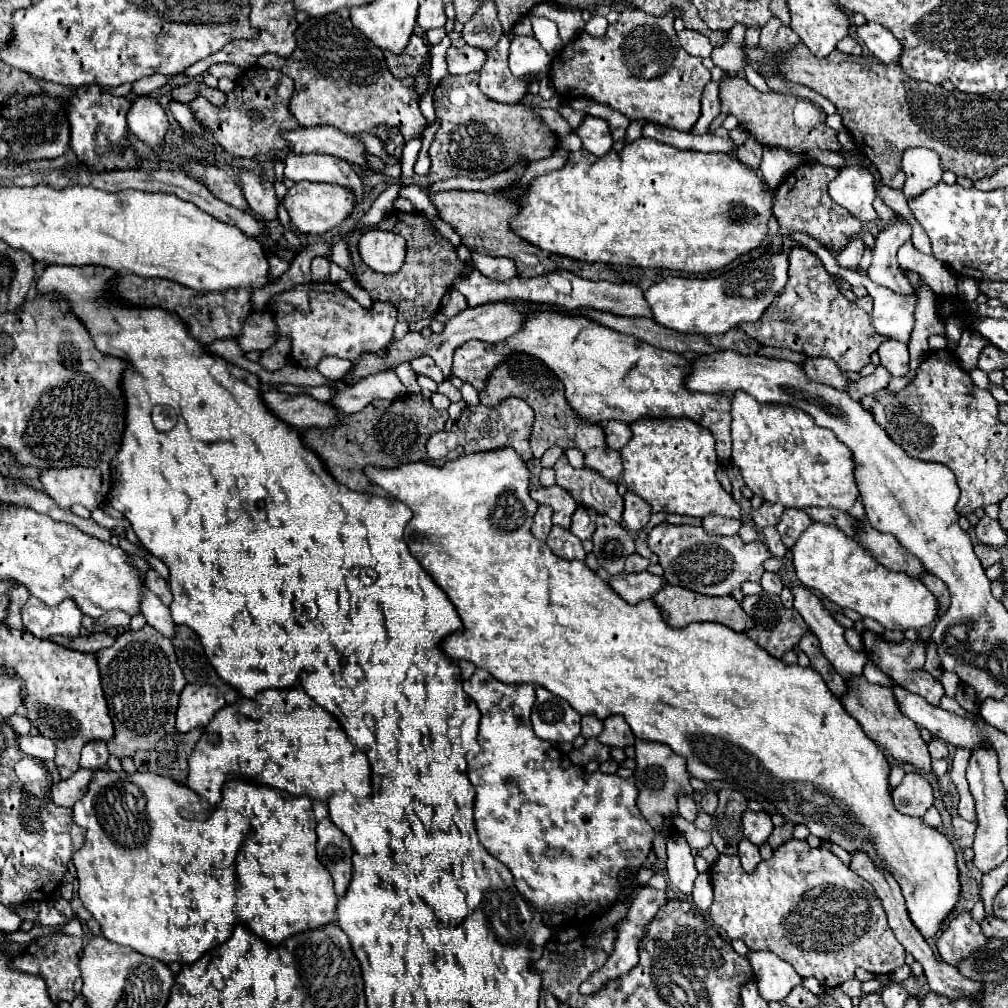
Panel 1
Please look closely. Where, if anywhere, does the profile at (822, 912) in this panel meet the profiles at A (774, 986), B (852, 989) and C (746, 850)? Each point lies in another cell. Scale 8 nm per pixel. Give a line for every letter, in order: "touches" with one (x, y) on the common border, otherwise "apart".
A: touches (781, 959)
B: touches (846, 981)
C: touches (743, 867)

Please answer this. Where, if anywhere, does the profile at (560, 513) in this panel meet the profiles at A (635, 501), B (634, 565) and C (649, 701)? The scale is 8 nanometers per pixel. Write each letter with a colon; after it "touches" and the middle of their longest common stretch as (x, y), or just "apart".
A: apart
B: apart
C: touches (532, 497)

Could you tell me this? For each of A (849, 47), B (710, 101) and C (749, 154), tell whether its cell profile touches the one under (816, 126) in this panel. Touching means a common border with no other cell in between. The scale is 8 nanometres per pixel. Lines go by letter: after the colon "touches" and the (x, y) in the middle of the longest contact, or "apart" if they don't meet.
A: apart
B: touches (720, 107)
C: touches (757, 140)

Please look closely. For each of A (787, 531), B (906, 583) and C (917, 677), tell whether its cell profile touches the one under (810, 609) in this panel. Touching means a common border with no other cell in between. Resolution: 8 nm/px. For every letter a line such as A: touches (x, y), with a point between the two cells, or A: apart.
A: apart
B: touches (807, 587)
C: touches (866, 655)

